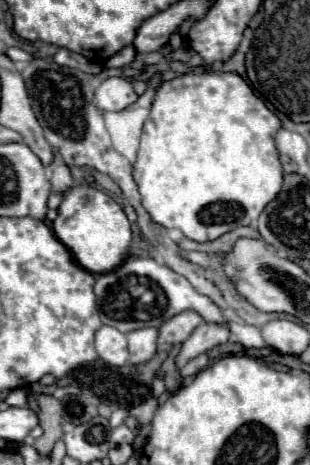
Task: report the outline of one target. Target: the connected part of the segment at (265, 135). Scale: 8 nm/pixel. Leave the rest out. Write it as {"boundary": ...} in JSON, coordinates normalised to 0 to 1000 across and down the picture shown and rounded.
{"boundary":[[[594,159],[535,172],[503,194],[490,241],[465,262],[432,387],[490,473],[542,495],[574,490],[632,520],[697,516],[768,486],[813,482],[910,400],[884,288],[903,258],[800,189],[768,159]]]}

